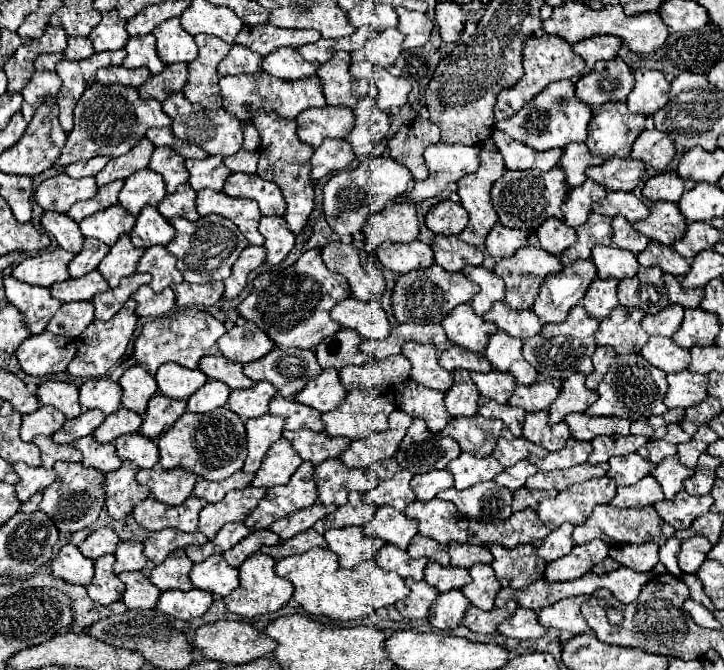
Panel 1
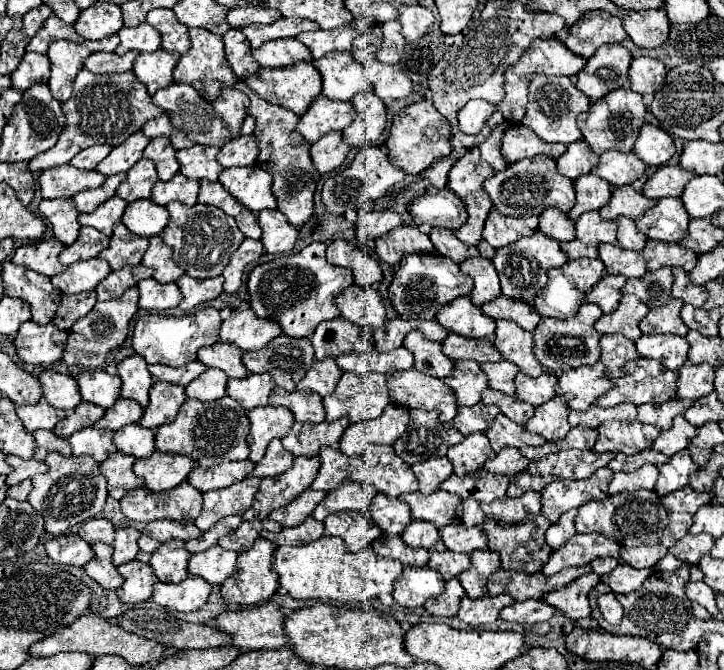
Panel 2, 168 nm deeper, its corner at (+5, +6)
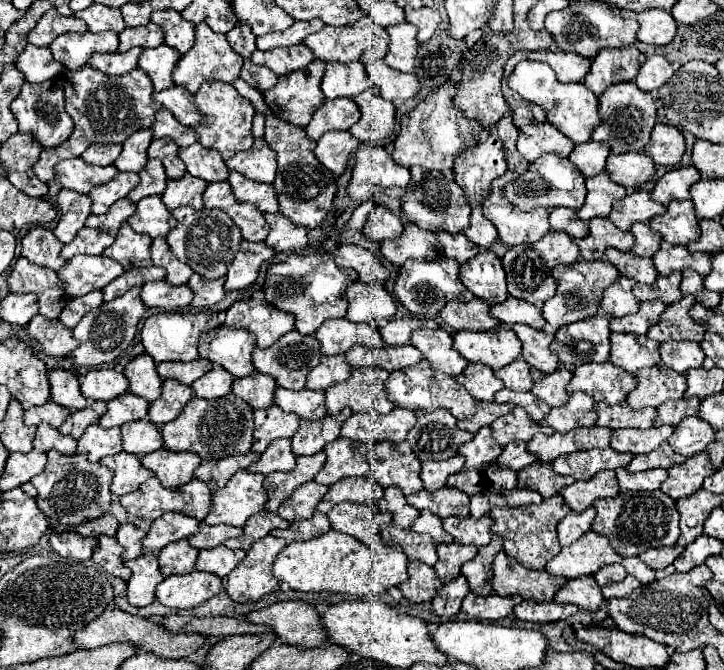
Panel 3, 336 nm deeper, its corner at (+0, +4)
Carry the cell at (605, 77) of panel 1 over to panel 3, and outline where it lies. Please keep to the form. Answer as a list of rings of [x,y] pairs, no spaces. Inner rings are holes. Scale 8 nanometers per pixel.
[[[636,46],[626,48],[602,48],[592,58],[592,68],[588,76],[584,78],[586,88],[590,88],[596,96],[600,96],[610,84],[634,80],[640,64],[642,64],[642,52]]]

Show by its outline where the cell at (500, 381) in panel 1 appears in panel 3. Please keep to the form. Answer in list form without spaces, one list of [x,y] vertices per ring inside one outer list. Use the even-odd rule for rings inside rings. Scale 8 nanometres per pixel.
[[[518,358],[510,364],[506,364],[504,368],[494,372],[504,384],[506,388],[514,388],[514,390],[530,390],[532,388],[532,376],[530,376],[530,366],[524,358]]]

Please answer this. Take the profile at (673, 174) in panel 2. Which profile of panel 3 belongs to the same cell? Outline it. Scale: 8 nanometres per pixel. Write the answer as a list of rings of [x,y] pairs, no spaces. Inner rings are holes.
[[[678,166],[670,172],[666,172],[656,184],[654,190],[650,192],[652,198],[660,204],[670,204],[672,200],[686,200],[690,198],[690,186],[700,180],[698,168],[690,166]]]

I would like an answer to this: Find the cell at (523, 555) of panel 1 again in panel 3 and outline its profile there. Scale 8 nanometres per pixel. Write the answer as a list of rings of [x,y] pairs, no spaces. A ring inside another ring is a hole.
[[[554,494],[540,504],[530,506],[502,506],[492,508],[490,516],[494,520],[492,534],[504,538],[504,550],[510,558],[518,560],[522,566],[530,570],[542,570],[548,560],[552,560],[560,552],[560,542],[556,534],[556,524],[570,512],[564,498],[560,494]]]

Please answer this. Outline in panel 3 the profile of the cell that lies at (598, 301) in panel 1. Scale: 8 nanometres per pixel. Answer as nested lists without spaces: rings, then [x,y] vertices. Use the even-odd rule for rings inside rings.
[[[620,276],[610,288],[606,288],[604,298],[602,298],[602,308],[614,316],[626,316],[632,312],[638,312],[638,298],[632,294],[634,280]]]

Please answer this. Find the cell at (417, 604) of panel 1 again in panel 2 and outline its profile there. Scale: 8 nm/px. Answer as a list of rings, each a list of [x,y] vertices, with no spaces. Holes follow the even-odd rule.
[[[405,566],[403,576],[397,580],[393,598],[405,608],[423,606],[427,598],[441,594],[443,578],[429,566]]]

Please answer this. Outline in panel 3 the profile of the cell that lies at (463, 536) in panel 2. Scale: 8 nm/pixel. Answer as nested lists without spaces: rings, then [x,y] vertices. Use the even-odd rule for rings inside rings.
[[[482,516],[482,518],[446,518],[444,520],[444,530],[454,536],[454,540],[462,544],[476,544],[476,546],[486,546],[492,540],[492,518]]]

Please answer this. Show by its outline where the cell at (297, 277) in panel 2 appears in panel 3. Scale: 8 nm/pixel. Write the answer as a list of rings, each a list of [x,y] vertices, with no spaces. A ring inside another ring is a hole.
[[[326,248],[316,254],[300,256],[290,254],[288,262],[272,264],[264,282],[266,302],[282,308],[284,312],[294,312],[296,330],[302,334],[314,334],[320,324],[328,318],[344,318],[348,302],[344,298],[344,290],[358,276],[354,270],[344,270],[334,264],[334,254]]]

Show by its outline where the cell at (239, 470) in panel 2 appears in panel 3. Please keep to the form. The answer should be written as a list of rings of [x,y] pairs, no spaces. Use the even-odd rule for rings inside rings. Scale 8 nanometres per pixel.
[[[256,452],[228,456],[228,458],[222,458],[222,460],[208,460],[208,462],[202,462],[194,470],[194,476],[204,480],[210,486],[210,490],[218,490],[218,488],[226,486],[230,476],[234,476],[234,472],[248,468],[250,464],[254,464],[254,460],[258,460]]]

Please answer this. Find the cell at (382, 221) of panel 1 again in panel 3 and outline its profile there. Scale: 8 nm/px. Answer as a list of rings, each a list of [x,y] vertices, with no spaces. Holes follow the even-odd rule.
[[[376,204],[364,224],[364,234],[374,242],[384,242],[384,240],[398,238],[402,234],[402,228],[404,226],[394,212]]]

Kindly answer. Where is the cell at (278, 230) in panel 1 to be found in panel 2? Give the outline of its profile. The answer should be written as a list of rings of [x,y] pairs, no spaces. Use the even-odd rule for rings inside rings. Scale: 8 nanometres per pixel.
[[[261,210],[257,224],[263,230],[261,242],[267,254],[285,254],[293,250],[297,240],[297,228],[289,226],[287,218],[279,210]]]

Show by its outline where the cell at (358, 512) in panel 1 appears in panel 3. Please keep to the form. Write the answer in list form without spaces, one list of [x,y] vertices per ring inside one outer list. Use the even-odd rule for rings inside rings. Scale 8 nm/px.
[[[368,476],[342,478],[330,486],[326,496],[320,500],[318,510],[326,514],[338,502],[356,502],[356,504],[374,506],[378,498],[382,498],[382,488],[372,478],[368,478]]]

